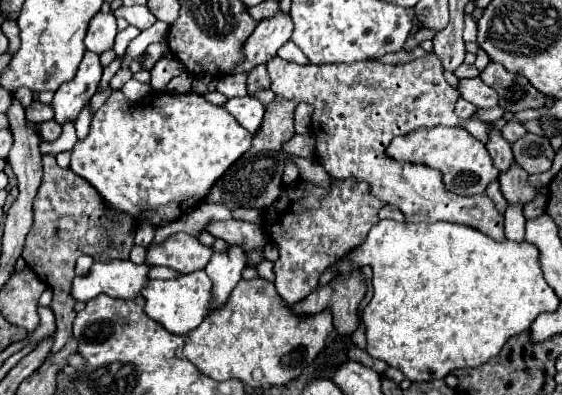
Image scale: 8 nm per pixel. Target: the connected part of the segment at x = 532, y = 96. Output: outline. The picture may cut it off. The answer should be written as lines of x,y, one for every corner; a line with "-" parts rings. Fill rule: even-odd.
489,63
481,75
479,75
489,87
493,87
499,93
499,105
507,111
521,111
527,107
539,109
545,103
545,97
541,91
537,91
523,75
505,71
501,63

